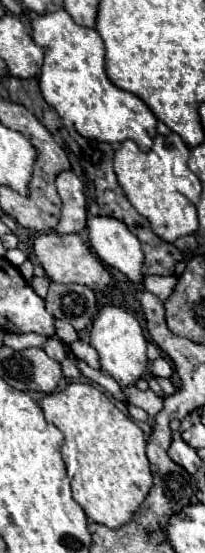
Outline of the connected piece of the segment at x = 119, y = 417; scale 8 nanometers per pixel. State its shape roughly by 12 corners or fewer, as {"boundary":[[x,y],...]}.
{"boundary":[[91,384],[41,400],[73,500],[121,528],[153,486],[143,430]]}

